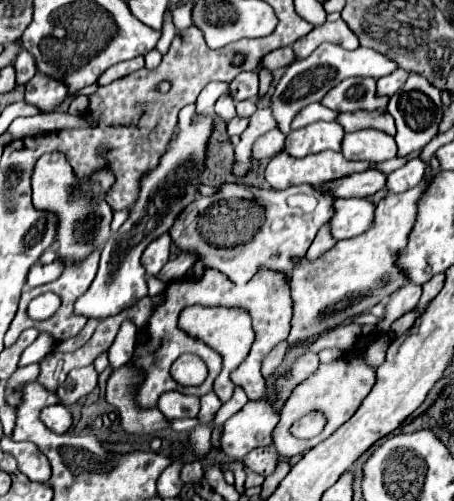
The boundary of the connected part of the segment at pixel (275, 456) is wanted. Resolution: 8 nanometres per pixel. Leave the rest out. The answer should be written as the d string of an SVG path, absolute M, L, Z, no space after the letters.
M275 445L253 449L243 459L243 465L247 465L249 471L259 473L259 475L271 475L277 469L277 463L279 463L279 453L277 453Z

